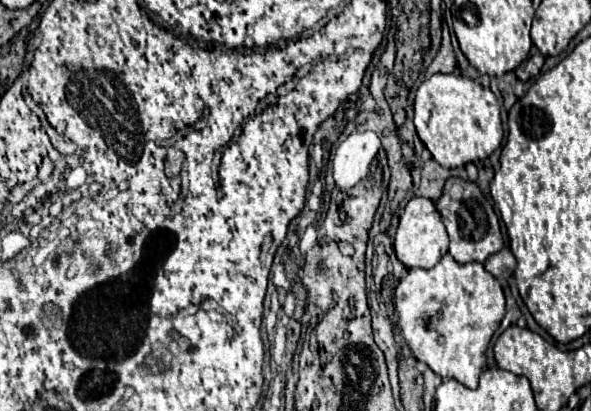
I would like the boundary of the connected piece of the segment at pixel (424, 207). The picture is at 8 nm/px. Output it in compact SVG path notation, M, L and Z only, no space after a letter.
M412 197L408 205L404 207L400 215L400 225L394 239L396 257L410 269L410 267L422 267L430 269L434 267L446 253L448 253L448 233L440 219L440 213L436 211L434 203L426 197Z

